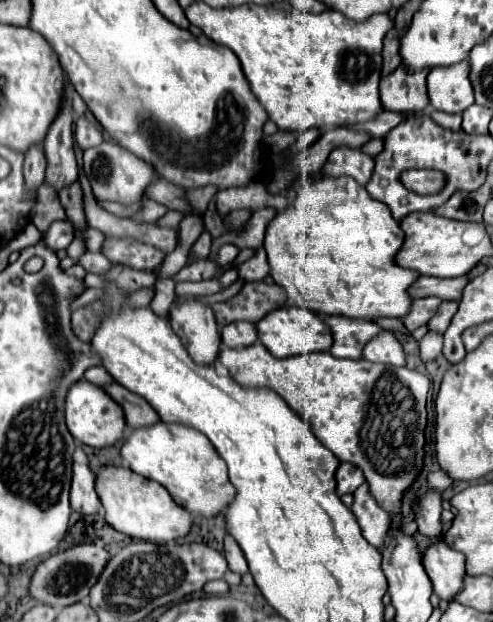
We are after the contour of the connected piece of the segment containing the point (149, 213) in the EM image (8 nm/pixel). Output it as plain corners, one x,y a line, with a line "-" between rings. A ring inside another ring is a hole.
145,203
145,209
135,217
135,219
139,219
139,221
157,221
157,219
161,219
163,215
167,213
167,207
165,205
161,205
161,203

